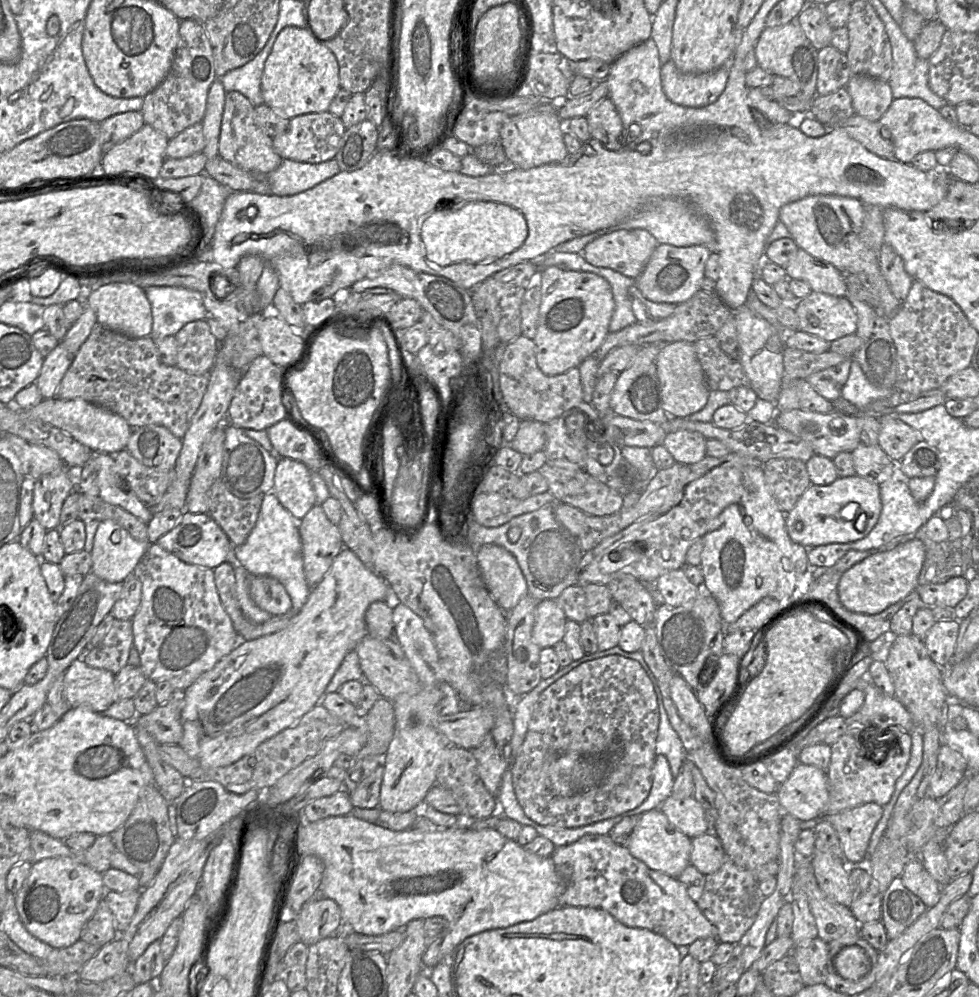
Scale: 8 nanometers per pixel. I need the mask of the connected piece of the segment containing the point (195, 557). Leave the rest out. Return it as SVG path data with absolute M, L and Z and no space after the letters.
M186 510L183 511L183 515L176 526L155 543L185 563L209 569L214 569L226 562L232 547L228 536L211 516L193 514Z

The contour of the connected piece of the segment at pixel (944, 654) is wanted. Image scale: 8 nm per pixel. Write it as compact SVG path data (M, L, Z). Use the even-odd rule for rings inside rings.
M940 620L935 622L924 638L930 658L941 668L948 667L955 651L960 621Z

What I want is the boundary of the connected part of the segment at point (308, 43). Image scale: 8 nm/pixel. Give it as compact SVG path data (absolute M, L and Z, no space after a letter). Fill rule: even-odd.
M286 26L280 31L264 65L261 80L264 104L287 119L327 112L340 88L338 61L330 49L305 28Z

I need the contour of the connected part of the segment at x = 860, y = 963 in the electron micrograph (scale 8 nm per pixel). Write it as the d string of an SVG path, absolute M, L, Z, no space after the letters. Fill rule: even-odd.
M857 945L842 948L834 958L836 973L843 979L858 981L869 971L869 956Z

